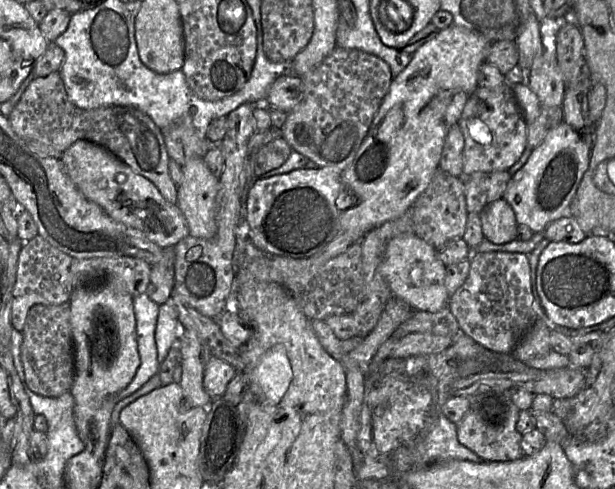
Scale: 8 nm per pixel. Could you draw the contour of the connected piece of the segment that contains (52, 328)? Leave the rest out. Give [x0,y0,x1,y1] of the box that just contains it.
[21,303,74,397]

